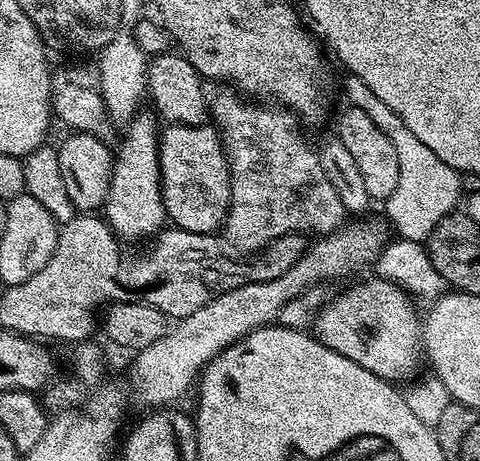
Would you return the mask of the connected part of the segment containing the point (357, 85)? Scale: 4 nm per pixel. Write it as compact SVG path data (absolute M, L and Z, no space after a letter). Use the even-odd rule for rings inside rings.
M348 75L345 80L344 91L348 94L347 102L362 109L362 113L367 113L374 120L374 125L378 125L378 129L382 129L382 133L390 137L394 149L398 152L398 186L386 200L389 219L387 222L390 227L392 222L391 230L393 232L396 230L395 234L399 238L424 243L428 234L438 225L438 221L453 214L459 208L456 207L459 203L461 206L461 172L446 165L446 161L436 156L427 145L422 145L422 141L418 141L418 137L414 137L410 129L406 129L402 117L398 117L398 113L394 113L394 109L388 108L383 101L378 101L378 97L374 97L374 93L370 93L370 88L356 75Z

